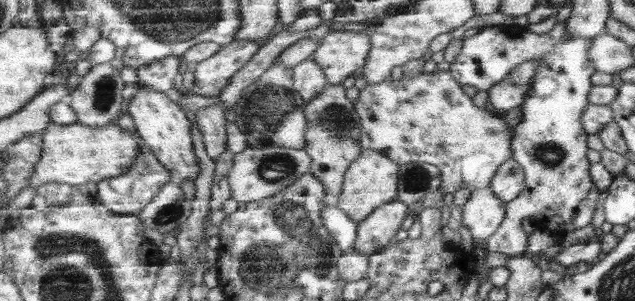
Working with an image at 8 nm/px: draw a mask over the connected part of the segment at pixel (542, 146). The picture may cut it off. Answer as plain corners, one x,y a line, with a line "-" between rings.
566,21
556,23
547,34
532,33
527,29
520,29
513,33
507,26
484,26
472,37
463,40
463,45
456,59
450,63
449,72
462,85
472,85
478,90
489,91
491,87
505,81
514,69
526,61
541,59
541,64
534,76
532,87
521,105
522,121
514,129
511,143
513,158
523,167
525,173
525,189
518,199
510,201
506,207
506,218
500,230
488,239
486,248
489,252
504,253
509,257
525,255
528,250
528,237
522,229
522,221
528,219
537,228
550,231
561,236
592,225
596,203
598,203
598,185
592,183
590,177
590,161
588,161
588,132
583,126
583,115
589,106
590,94
593,91
592,75
596,73
593,61
589,56
592,45
591,39
569,36

